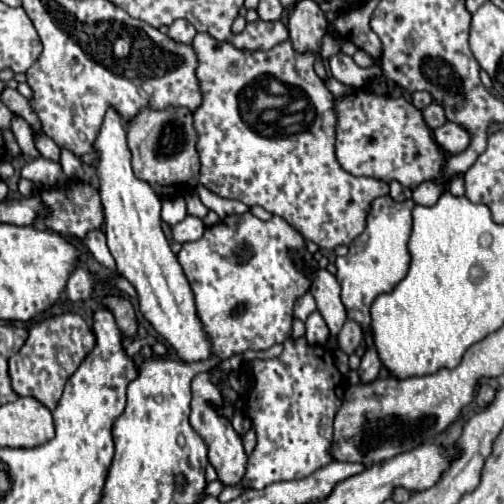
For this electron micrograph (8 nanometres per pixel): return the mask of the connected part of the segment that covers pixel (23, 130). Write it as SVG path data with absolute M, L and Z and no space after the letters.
M14 115L14 118L12 118L12 134L14 134L18 146L22 148L22 154L24 154L24 156L30 156L30 158L40 156L40 154L36 152L36 148L34 148L34 142L32 142L30 124L28 124L24 118Z

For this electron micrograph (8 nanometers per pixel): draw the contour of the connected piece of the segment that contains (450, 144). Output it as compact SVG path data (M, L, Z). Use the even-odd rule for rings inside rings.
M446 122L444 126L434 130L434 140L442 150L456 154L468 146L468 132L454 122Z

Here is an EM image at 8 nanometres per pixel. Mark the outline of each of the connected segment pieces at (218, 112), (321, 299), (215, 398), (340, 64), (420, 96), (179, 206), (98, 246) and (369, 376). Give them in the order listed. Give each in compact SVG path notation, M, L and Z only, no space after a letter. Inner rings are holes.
M196 34L192 48L198 58L196 76L202 92L202 104L194 112L202 164L200 182L220 198L238 198L248 206L262 206L270 214L284 218L306 240L312 240L320 248L332 250L338 244L348 246L364 230L370 202L388 194L388 184L376 178L352 176L338 164L334 154L338 124L338 114L334 112L336 98L316 76L314 56L294 52L290 40L266 52L258 50L254 56L246 50L236 50L228 42L218 42L206 34ZM272 84L284 84L286 92L270 92Z
M290 252L290 258L294 262L294 266L304 272L310 274L310 292L318 304L318 310L322 314L322 318L326 320L328 328L330 328L330 336L336 338L336 334L340 332L344 320L346 320L346 310L340 302L340 284L338 280L324 268L314 268L310 266L310 262L306 262L298 252Z
M196 374L194 380L192 380L192 414L190 414L190 424L194 426L194 430L208 444L208 460L214 466L214 470L218 474L218 480L224 486L240 486L242 478L246 474L246 464L248 464L248 456L244 452L242 438L234 432L234 428L232 428L228 418L222 418L222 416L218 416L214 412L210 402L214 402L214 404L222 402L220 390L210 382L208 374Z
M342 52L330 56L328 64L330 64L330 74L338 82L348 84L348 86L354 86L354 88L362 88L368 82L372 82L378 74L382 74L382 68L380 66L374 64L372 68L360 68L360 66L356 66L356 62L350 56L346 56Z
M412 92L410 94L410 102L418 108L418 110L424 110L428 104L432 104L432 98L428 92Z
M170 196L162 200L162 220L174 226L176 222L182 222L186 218L186 202L180 196Z
M92 230L92 232L88 232L86 238L84 238L84 242L86 242L88 250L92 252L92 256L94 256L102 266L106 266L108 270L116 272L116 262L114 262L114 258L112 258L112 254L108 252L106 236L104 236L102 230Z
M370 348L364 356L362 356L362 362L360 362L360 368L358 368L358 376L360 376L360 382L362 384L368 384L370 380L376 380L378 374L380 374L380 360L376 356L376 350Z

